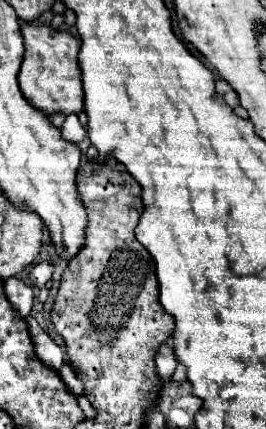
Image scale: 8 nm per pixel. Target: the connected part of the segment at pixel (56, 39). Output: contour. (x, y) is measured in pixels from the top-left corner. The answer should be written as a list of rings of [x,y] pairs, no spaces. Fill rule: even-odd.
[[[23,22],[21,34],[25,40],[25,58],[19,70],[19,86],[25,98],[47,116],[55,112],[79,114],[83,110],[83,86],[77,62],[79,38],[67,30],[55,30],[49,24],[35,22]]]

